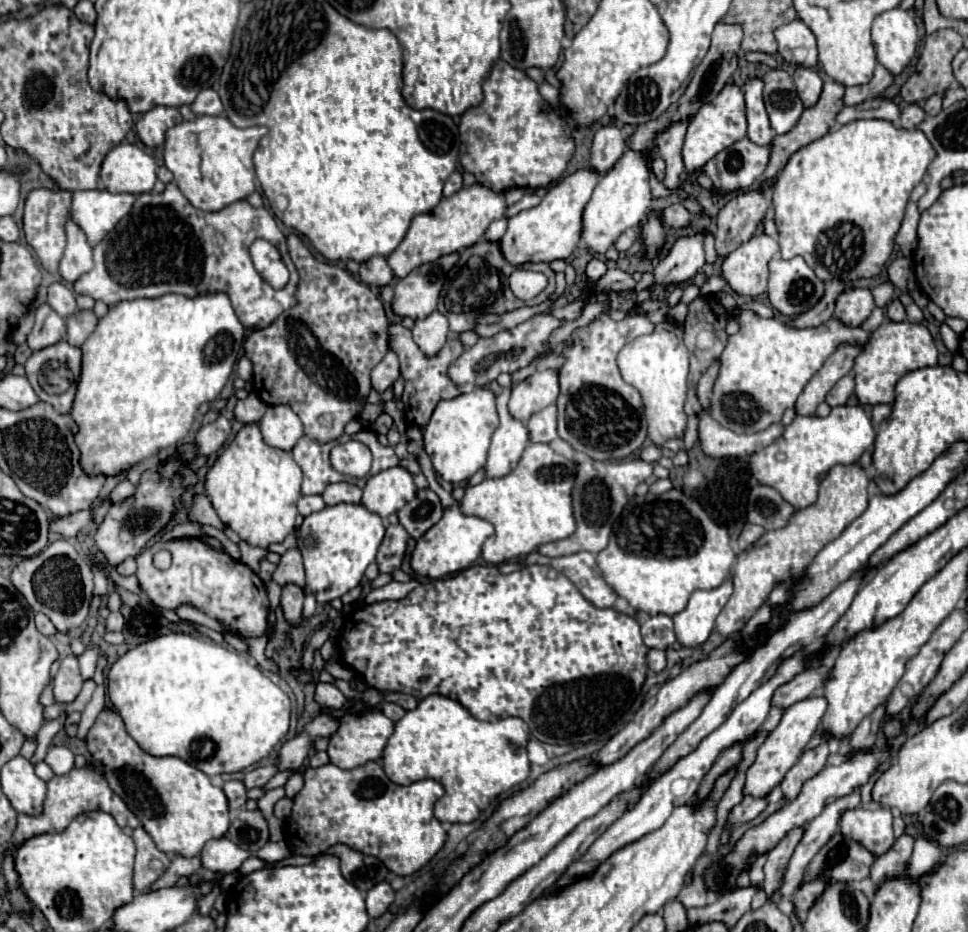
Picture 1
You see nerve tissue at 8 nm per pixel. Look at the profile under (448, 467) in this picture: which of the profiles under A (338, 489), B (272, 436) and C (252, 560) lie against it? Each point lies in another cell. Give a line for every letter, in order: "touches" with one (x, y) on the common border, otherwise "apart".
A: apart
B: apart
C: apart

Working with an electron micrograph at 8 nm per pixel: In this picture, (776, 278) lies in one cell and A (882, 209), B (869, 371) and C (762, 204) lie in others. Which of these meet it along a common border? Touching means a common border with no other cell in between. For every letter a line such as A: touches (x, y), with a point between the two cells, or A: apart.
A: touches (806, 263)
B: apart
C: apart

